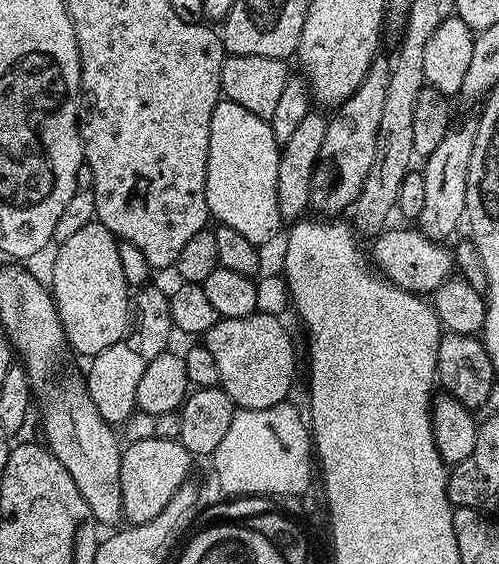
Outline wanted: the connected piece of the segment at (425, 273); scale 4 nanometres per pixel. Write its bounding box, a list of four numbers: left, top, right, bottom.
[371,227,455,295]

